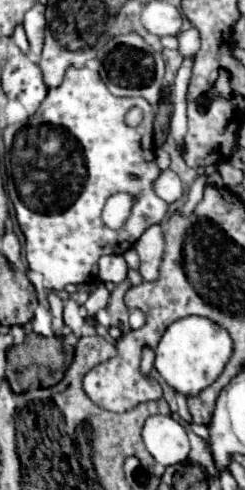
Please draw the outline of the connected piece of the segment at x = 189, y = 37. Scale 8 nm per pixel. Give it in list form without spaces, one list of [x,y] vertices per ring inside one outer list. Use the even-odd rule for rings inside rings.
[[[189,27],[187,31],[177,35],[179,39],[179,53],[183,57],[193,57],[199,49],[199,31],[195,31],[195,27]]]

